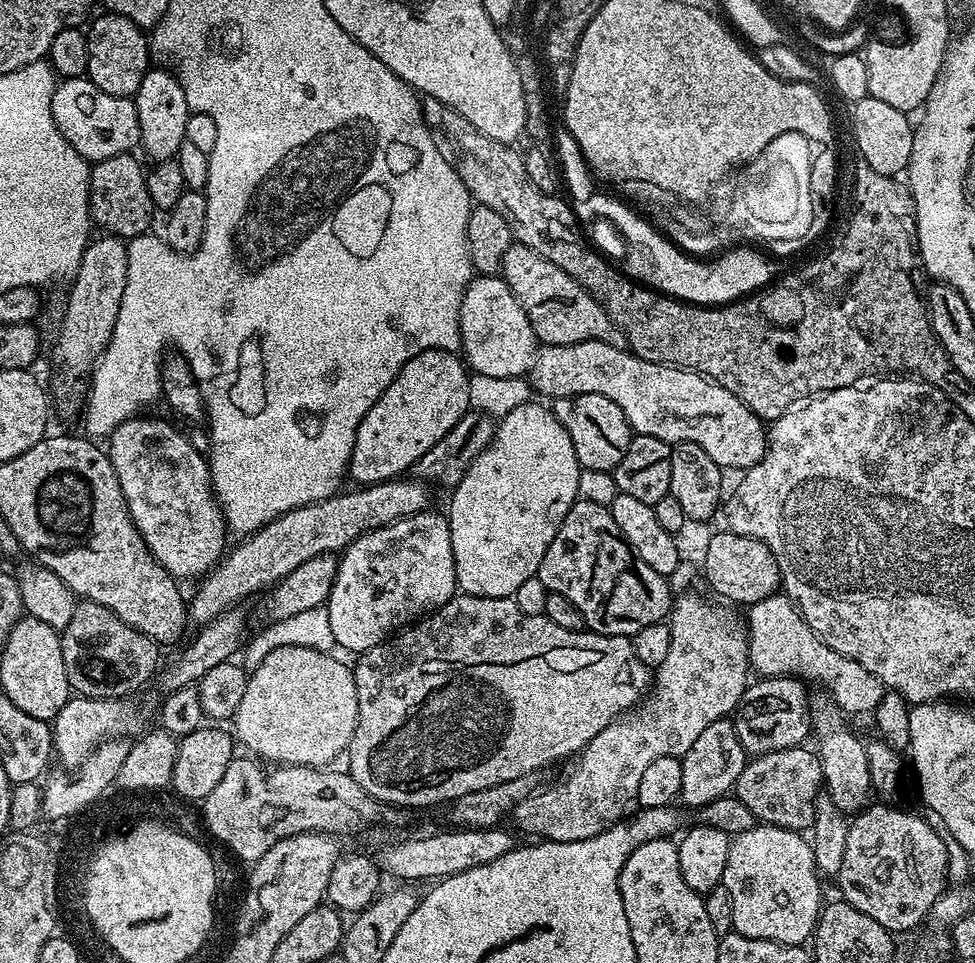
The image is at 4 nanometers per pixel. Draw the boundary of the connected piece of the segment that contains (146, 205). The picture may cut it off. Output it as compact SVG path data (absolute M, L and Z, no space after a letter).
M125 154L95 161L91 165L90 194L88 195L88 212L97 229L121 238L143 236L152 224L154 209L150 190L146 190L144 181L146 172L135 160L135 155Z

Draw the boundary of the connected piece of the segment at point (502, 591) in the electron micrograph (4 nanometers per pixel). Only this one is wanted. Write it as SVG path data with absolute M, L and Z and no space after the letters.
M529 402L520 404L516 409L512 409L509 413L499 417L491 446L482 450L482 454L478 454L478 458L474 458L470 470L466 470L466 478L462 478L462 482L458 482L458 486L451 489L450 492L452 505L448 508L446 519L450 530L450 546L454 550L456 587L463 595L481 596L482 598L502 598L503 596L512 598L515 597L518 586L522 586L522 582L526 582L526 578L539 573L542 558L546 554L546 550L550 550L550 542L554 542L554 534L558 534L566 514L578 499L578 474L580 469L580 463L574 454L574 442L570 442L570 434L566 434L562 422L558 422L558 418L552 413L551 407L544 405L543 408L536 402Z

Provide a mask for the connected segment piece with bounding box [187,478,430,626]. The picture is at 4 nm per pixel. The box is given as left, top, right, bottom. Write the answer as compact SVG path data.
M415 478L383 480L381 484L360 486L357 492L329 496L306 506L298 506L274 518L257 532L245 535L236 549L203 577L200 589L187 601L188 618L193 625L209 624L228 608L241 605L247 596L277 584L294 566L310 562L324 552L333 554L353 544L362 534L390 526L399 520L416 518L428 504L429 485Z

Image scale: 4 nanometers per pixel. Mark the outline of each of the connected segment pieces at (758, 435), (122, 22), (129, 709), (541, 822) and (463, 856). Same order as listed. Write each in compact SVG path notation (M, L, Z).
M587 340L573 344L545 344L537 351L536 361L532 364L530 384L533 389L547 398L558 396L577 396L578 394L602 394L610 398L626 414L626 422L633 433L653 436L670 445L696 443L710 454L710 458L723 470L740 468L747 470L755 466L768 448L768 433L765 421L755 416L737 396L730 394L721 384L695 370L678 368L675 364L646 362L638 358L627 347L619 343L607 344L605 340Z
M105 11L103 15L96 21L93 19L86 28L90 46L90 62L86 75L94 82L94 86L98 86L98 90L106 90L106 94L135 97L138 86L142 86L142 78L150 67L149 37L145 29L130 22L130 18L122 18L110 11Z
M73 695L50 724L55 759L60 759L65 769L75 770L100 747L103 741L128 738L131 737L131 732L139 733L140 716L136 713L135 706L128 703L132 702L124 698L95 700L89 696Z
M680 596L675 597L670 613L670 623L668 629L672 635L670 642L670 650L666 653L666 659L654 669L654 679L650 684L650 691L641 699L635 708L624 713L623 716L613 720L610 726L606 726L606 730L602 730L598 734L594 734L591 742L583 748L575 757L572 769L565 776L557 778L553 784L545 783L543 787L526 797L522 802L518 802L518 806L514 810L516 816L516 824L520 828L532 828L533 837L543 838L544 840L557 840L558 842L582 842L586 838L594 838L598 834L602 834L613 824L617 823L629 811L628 803L631 805L636 798L638 790L638 781L642 779L642 774L646 770L646 766L650 766L650 762L654 762L654 758L666 758L667 756L682 757L686 754L686 750L690 750L690 746L694 746L694 741L698 738L698 734L702 734L702 730L706 730L706 726L710 726L710 722L718 722L719 720L731 717L736 711L738 702L742 698L745 688L750 683L750 667L748 663L748 633L745 625L732 612L727 612L719 603L711 604L708 600L703 600L700 596Z
M457 827L456 832L436 832L433 836L420 836L417 840L404 840L401 844L392 844L384 852L382 864L397 876L400 882L416 882L412 880L432 880L428 882L439 882L446 876L453 876L459 872L470 870L474 866L482 866L486 862L494 862L494 858L502 858L502 854L511 852L514 847L512 836L503 832L503 827L495 828L461 828Z

